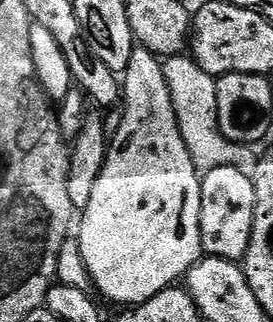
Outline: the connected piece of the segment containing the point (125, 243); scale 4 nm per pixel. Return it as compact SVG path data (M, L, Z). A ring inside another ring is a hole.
M136 46L131 55L131 61L127 71L121 76L121 113L120 125L117 132L109 137L107 145L107 157L101 166L101 174L97 178L97 186L93 186L93 195L89 198L89 206L81 209L83 221L78 221L77 239L81 246L81 258L85 258L85 266L91 275L91 283L94 291L104 296L107 300L112 300L119 306L138 306L144 304L149 298L161 294L172 286L178 285L186 277L192 266L199 263L204 255L201 246L201 173L193 166L193 158L181 138L181 132L175 121L173 102L169 94L169 85L165 82L163 73L164 61L153 55L149 50Z

